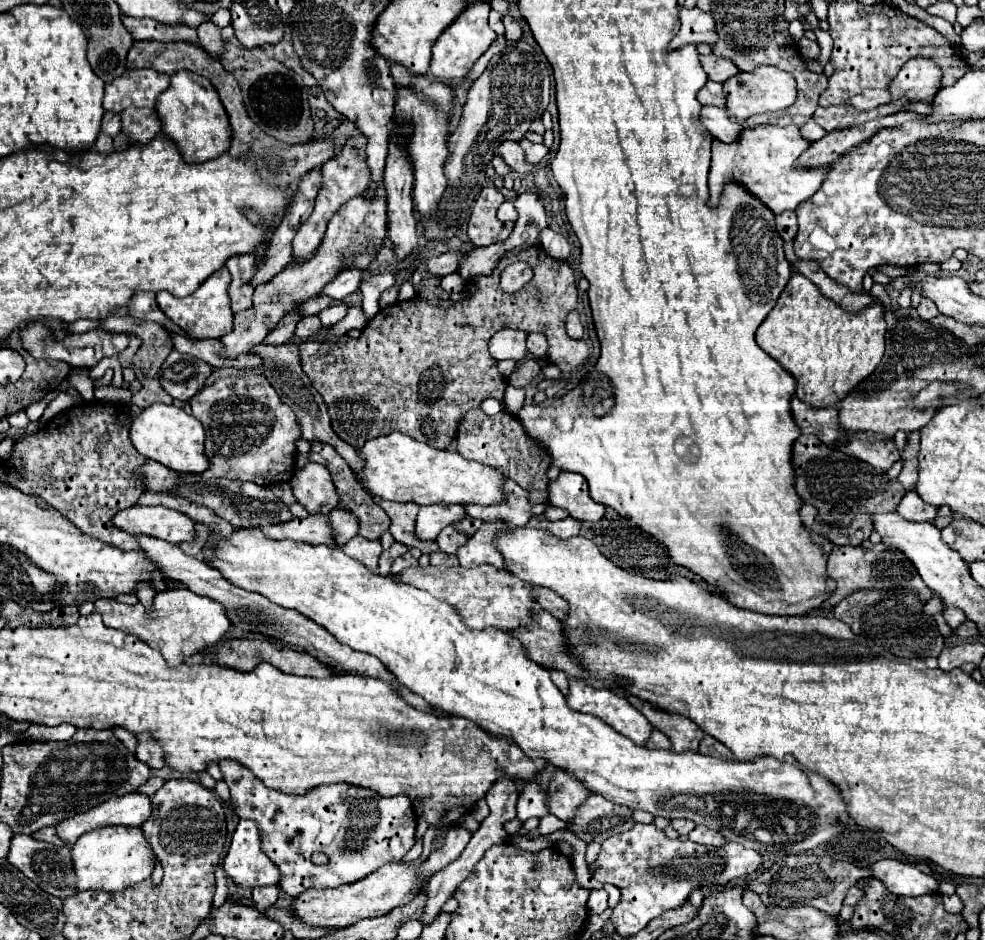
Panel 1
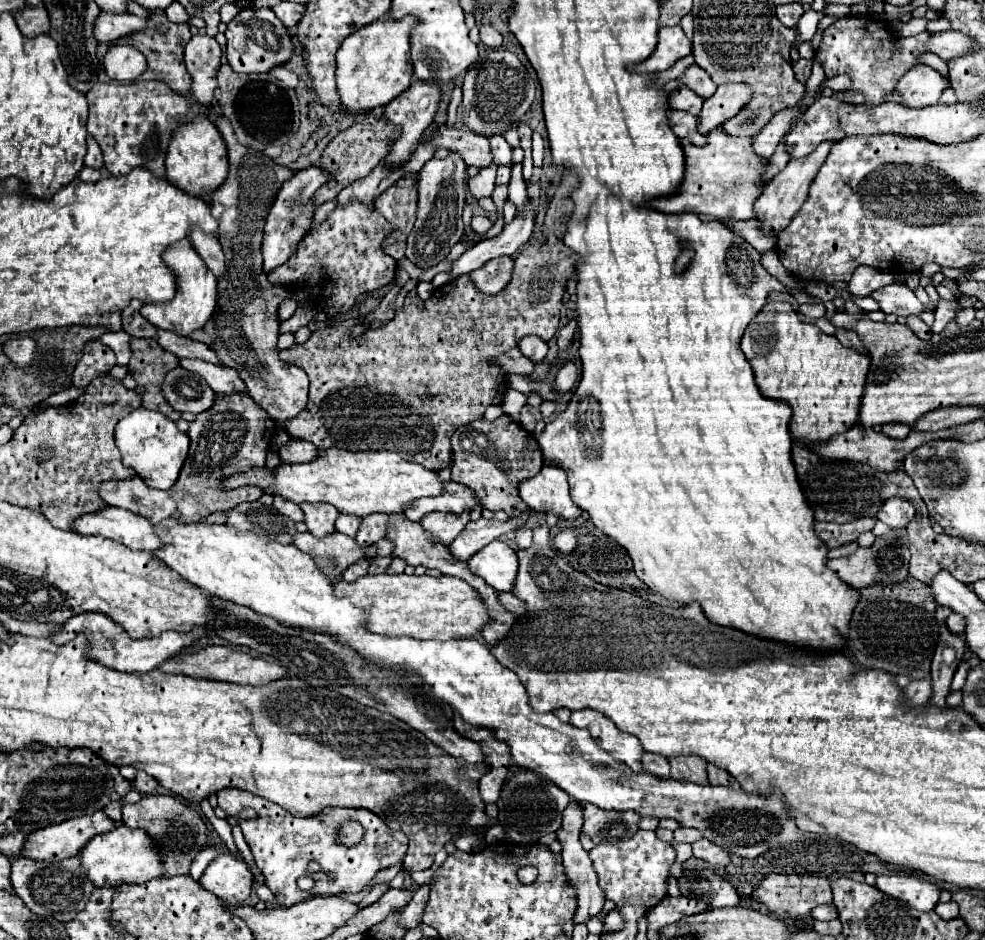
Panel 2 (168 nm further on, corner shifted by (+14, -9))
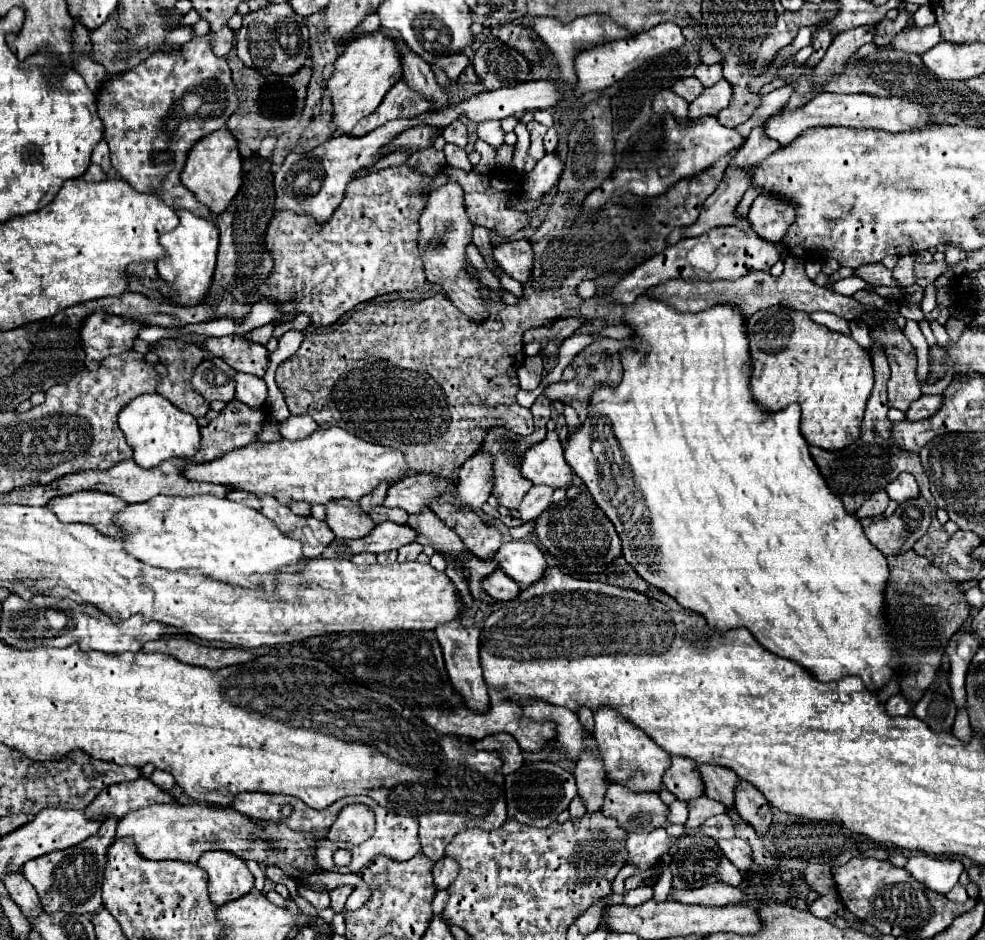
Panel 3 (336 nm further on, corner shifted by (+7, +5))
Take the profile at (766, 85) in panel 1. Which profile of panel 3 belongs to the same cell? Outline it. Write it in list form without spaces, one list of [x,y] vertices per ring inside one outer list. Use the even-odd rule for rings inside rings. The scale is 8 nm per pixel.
[[[721,79],[713,87],[707,87],[689,105],[689,117],[695,121],[695,119],[701,119],[705,115],[717,115],[721,109],[725,109],[729,105],[731,97],[733,97],[733,87],[729,85],[729,81]]]

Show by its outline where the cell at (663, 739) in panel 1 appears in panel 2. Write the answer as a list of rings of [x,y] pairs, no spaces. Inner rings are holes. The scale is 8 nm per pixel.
[[[644,753],[644,755],[642,755],[642,767],[644,767],[650,775],[664,777],[664,779],[670,777],[670,763],[668,763],[668,759],[662,757],[662,755]]]

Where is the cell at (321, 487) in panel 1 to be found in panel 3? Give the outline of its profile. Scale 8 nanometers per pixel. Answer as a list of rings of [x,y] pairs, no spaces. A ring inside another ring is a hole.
[[[329,501],[325,503],[327,517],[325,523],[341,539],[359,539],[373,529],[369,515],[359,511],[359,505],[353,501]]]

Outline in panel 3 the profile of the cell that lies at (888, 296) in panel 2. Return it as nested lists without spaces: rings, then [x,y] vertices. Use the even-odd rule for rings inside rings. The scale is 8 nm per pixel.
[[[873,263],[873,265],[861,265],[859,269],[855,269],[855,275],[865,279],[871,285],[887,285],[887,287],[897,287],[897,281],[893,279],[891,271],[885,269],[881,263]]]

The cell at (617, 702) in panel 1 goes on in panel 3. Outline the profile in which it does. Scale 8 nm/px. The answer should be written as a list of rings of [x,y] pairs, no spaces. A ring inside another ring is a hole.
[[[597,707],[593,709],[593,717],[595,717],[593,737],[597,739],[603,751],[603,763],[609,779],[629,787],[631,791],[659,791],[661,777],[669,767],[669,753],[657,747],[655,741],[651,741],[651,737],[645,735],[645,731],[637,729],[631,721],[617,715],[615,709]]]

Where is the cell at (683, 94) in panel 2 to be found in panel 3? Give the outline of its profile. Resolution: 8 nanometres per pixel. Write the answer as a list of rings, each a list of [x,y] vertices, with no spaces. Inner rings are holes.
[[[683,77],[683,79],[679,79],[675,85],[673,85],[673,91],[677,93],[677,95],[681,95],[685,101],[695,101],[701,93],[703,93],[703,85],[695,79],[695,77]]]

